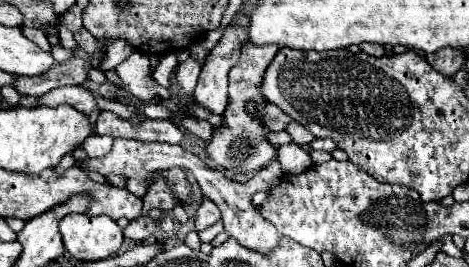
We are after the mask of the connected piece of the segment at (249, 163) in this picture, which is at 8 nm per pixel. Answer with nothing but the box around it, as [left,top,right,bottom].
[206,43,278,177]

